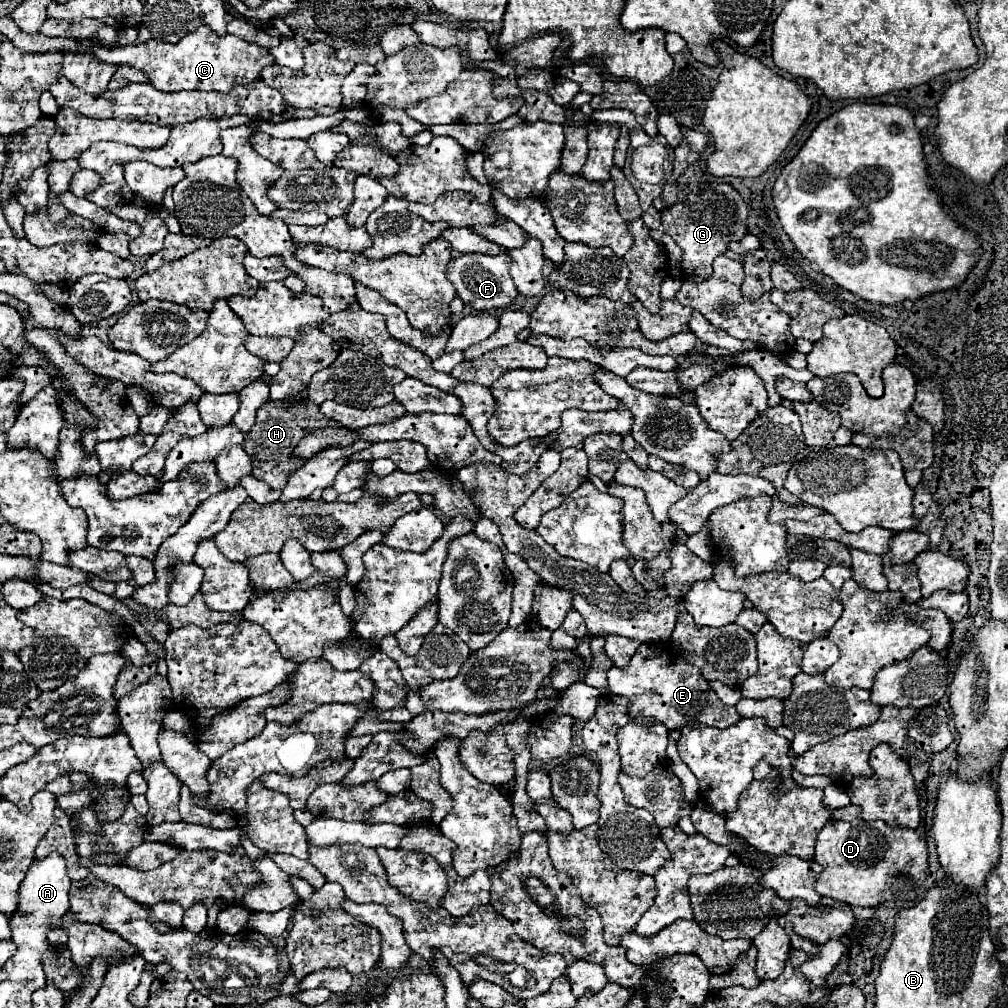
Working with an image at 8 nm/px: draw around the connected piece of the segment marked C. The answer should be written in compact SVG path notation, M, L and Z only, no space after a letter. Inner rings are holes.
M201 25L197 31L183 37L179 43L163 43L163 41L147 41L135 47L95 47L95 57L105 63L115 65L131 65L141 69L151 85L159 91L231 91L237 83L253 83L259 79L259 73L265 65L273 65L273 55L253 43L247 43L235 35L219 37L209 27Z

